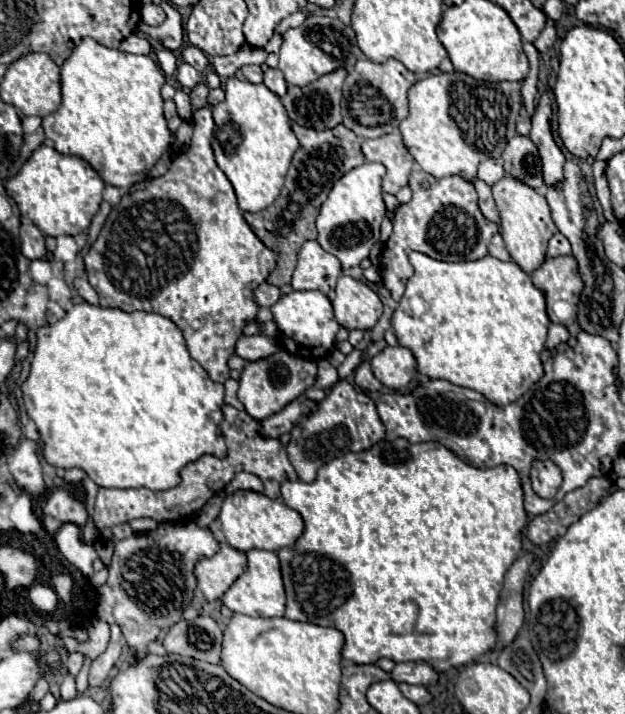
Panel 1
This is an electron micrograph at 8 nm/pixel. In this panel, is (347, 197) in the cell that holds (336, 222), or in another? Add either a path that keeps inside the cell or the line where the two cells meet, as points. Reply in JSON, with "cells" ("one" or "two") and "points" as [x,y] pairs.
{"cells":"one","points":[[341,209]]}

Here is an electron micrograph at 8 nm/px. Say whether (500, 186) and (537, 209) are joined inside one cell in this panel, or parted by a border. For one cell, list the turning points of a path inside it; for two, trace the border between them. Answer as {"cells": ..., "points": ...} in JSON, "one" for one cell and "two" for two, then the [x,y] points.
{"cells":"one","points":[[506,183]]}

